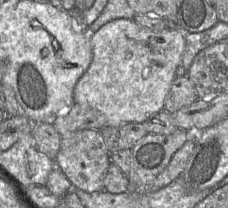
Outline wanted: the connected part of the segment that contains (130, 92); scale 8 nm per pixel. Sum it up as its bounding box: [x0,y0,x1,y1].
[74,19,187,126]

